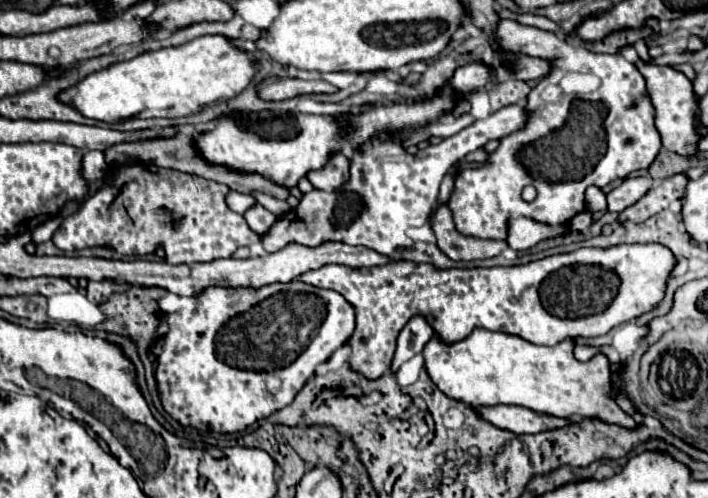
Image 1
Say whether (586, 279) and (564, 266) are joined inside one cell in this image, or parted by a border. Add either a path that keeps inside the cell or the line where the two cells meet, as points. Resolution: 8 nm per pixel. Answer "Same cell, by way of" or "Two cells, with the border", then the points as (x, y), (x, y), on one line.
Same cell, by way of (574, 275)

